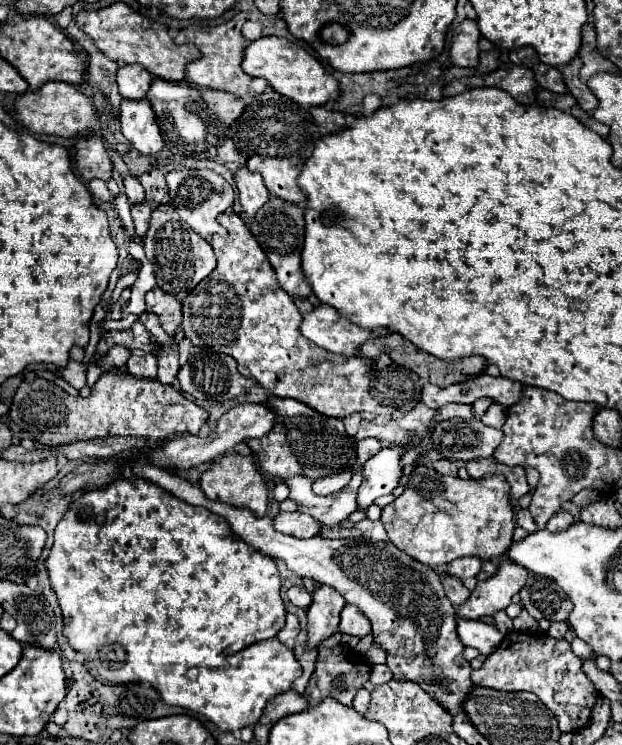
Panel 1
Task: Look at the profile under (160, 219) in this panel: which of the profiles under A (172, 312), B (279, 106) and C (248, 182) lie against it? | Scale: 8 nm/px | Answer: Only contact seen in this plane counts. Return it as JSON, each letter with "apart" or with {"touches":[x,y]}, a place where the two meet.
{"A":{"touches":[168,293]},"B":"apart","C":"apart"}

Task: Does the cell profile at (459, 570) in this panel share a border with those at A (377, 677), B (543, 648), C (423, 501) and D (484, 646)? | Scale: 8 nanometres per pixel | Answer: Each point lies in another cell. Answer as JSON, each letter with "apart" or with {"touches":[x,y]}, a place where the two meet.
{"A":"apart","B":"apart","C":{"touches":[464,557]},"D":"apart"}

